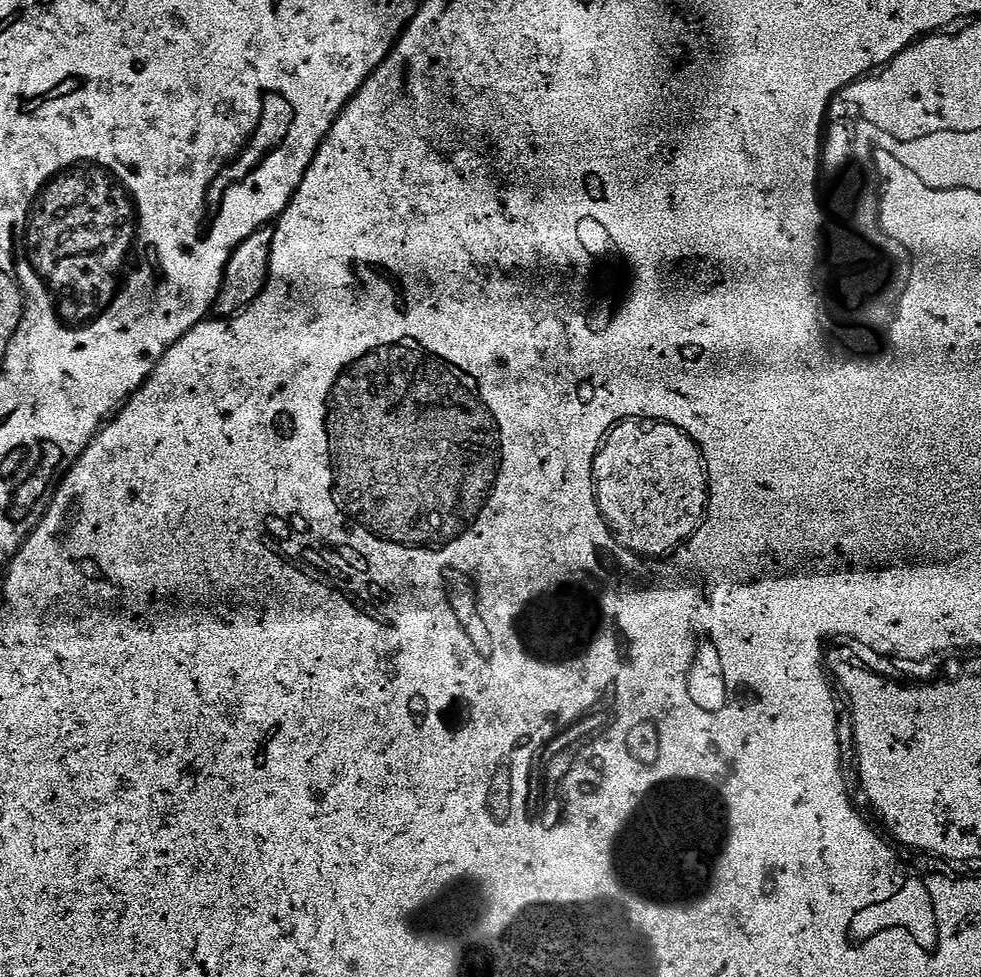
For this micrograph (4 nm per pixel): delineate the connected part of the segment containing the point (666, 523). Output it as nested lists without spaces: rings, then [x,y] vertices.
[[[623,416],[622,422],[608,433],[592,467],[596,501],[613,536],[641,558],[671,557],[696,533],[692,529],[692,516],[704,504],[700,492],[708,484],[704,480],[708,467],[708,460],[696,460],[696,436],[688,432],[685,421],[674,426],[664,416]]]

